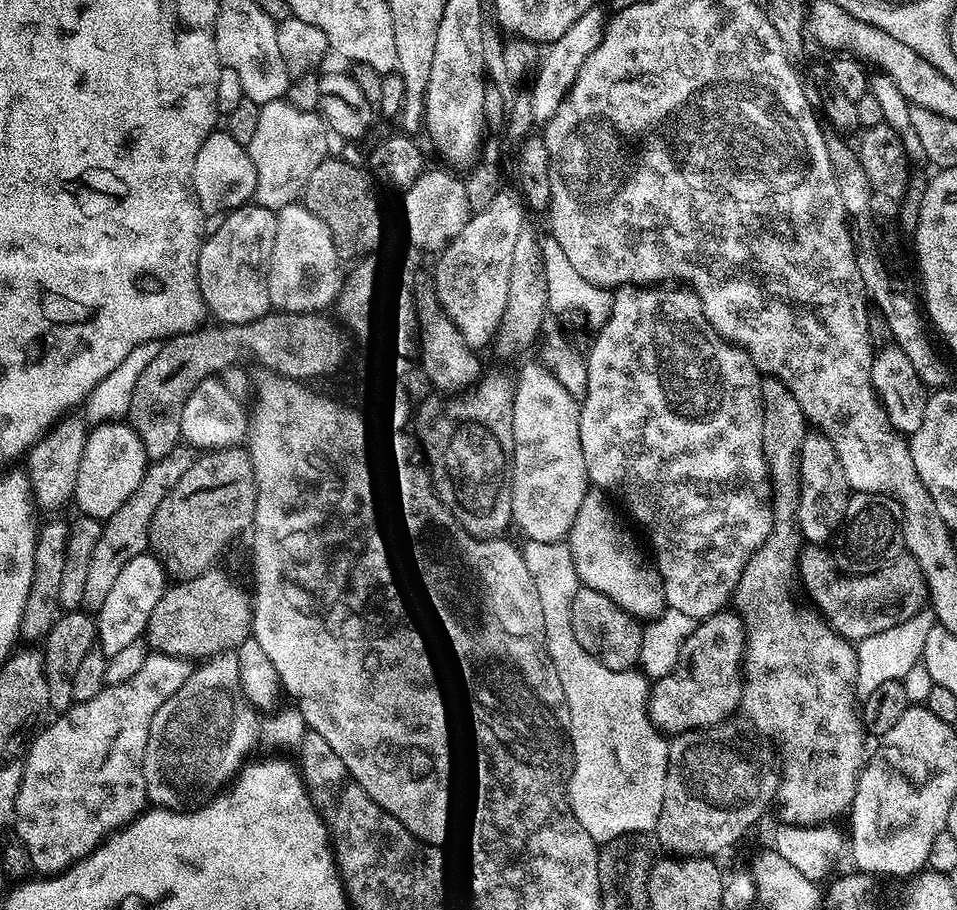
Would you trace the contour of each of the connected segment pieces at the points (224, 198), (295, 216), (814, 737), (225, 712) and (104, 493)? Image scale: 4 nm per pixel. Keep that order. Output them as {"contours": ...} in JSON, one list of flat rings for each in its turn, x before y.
{"contours":[[[225,130,211,132,194,158,190,192,204,214,227,214,249,203,256,195,256,171,247,147,236,142]],[[293,202,287,204,285,208,279,209,276,212,276,233,270,243,270,251,266,256,267,268,264,273,264,286,268,289,268,303,273,309,281,312,315,312,317,310,324,310,327,304,335,305,338,297,342,292,342,271,340,272,340,264,336,261,336,252,338,253,338,245,332,241,330,230,326,230,326,226,318,218,314,218,314,214,310,214,310,210,306,210,303,203]],[[799,488,795,492,782,492,774,497,774,531,772,536,760,551,755,552,742,574,739,586,736,588,734,597,734,608,746,629,746,651,744,654,744,699,742,701,743,713,750,719,757,721,760,728,776,730,782,734,784,743,787,745,788,761,787,783,783,789,783,803,778,807,780,820,785,824,795,825,823,825,825,822,834,820,834,816,842,812,847,813,852,806,852,799,856,793,856,783,860,777,860,772,866,763,866,751,864,752,864,736,866,737,866,728,858,715,858,697,856,694,856,675,858,674,858,658,853,641,847,640,844,636,839,636,832,625,823,622,821,619,810,618,802,609,796,606,792,598,792,580,794,584,794,575,798,570,798,539,793,535,793,529,789,524,790,513,799,506]],[[235,651,219,652,201,659,200,664,189,671,186,682,174,690,154,710,154,718,148,720,148,732,144,736,144,753,140,755,140,773,144,779,144,789,148,800,161,808,180,810,185,807,188,796,199,792,211,793,219,789,223,780,229,781,238,772,245,761,244,755,258,740,258,728,255,723,236,724,243,714,242,693,240,688,239,658]],[[100,422,87,433,85,448,78,462,71,499,83,515,106,521,138,490,150,463,138,434,127,422]]]}

